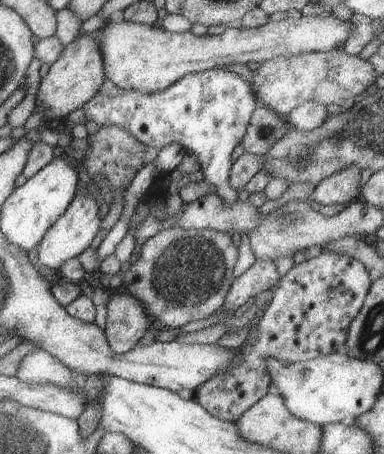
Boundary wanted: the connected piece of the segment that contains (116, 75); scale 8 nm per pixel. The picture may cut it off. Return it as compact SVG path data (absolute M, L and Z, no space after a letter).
M303 16L298 19L291 17L286 20L269 20L260 28L239 28L238 25L231 25L222 35L206 34L197 37L192 31L183 33L171 33L164 30L160 24L147 25L132 22L124 19L122 22L108 21L105 27L94 34L100 52L102 53L104 72L108 80L112 80L116 86L123 90L134 89L145 93L155 93L166 90L177 80L190 73L199 73L210 69L224 68L231 64L246 64L250 66L252 62L260 65L274 56L297 56L308 52L328 52L334 50L348 40L352 34L352 20L340 20L336 16Z

